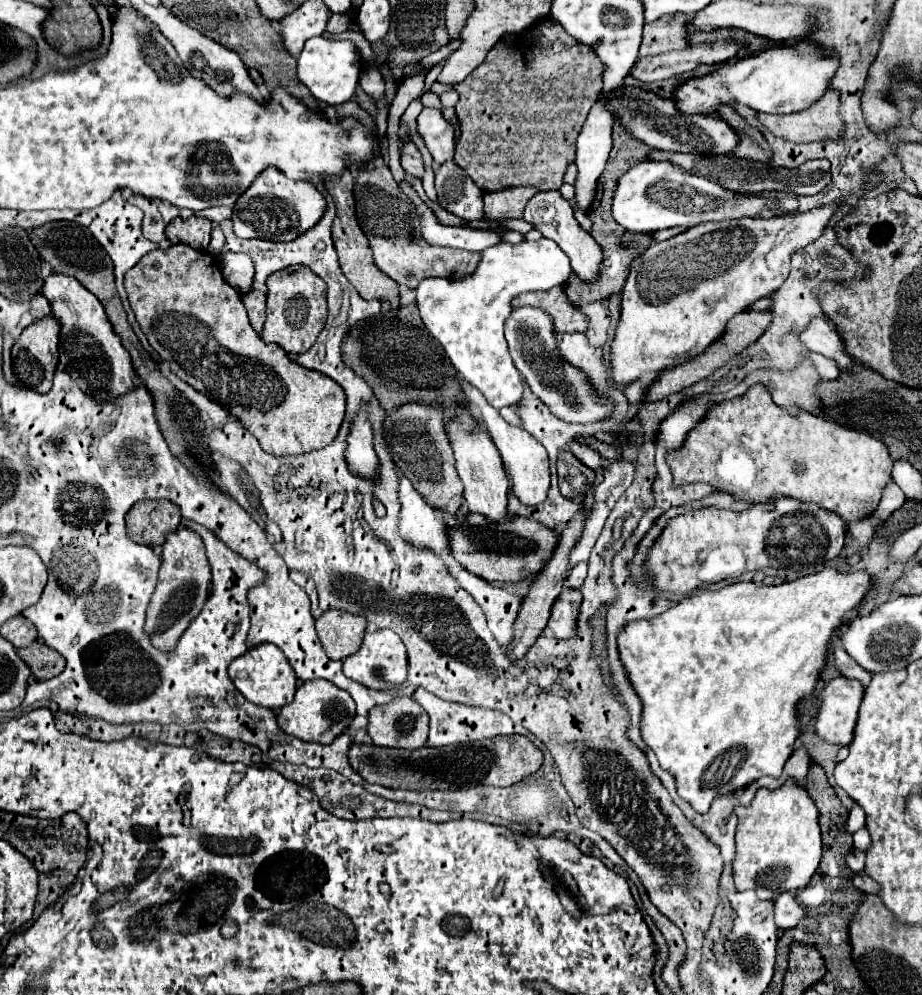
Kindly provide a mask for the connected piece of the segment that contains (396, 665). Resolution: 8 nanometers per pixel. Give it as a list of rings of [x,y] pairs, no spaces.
[[[376,630],[366,634],[360,650],[344,660],[344,674],[364,684],[366,688],[374,688],[374,690],[390,690],[400,686],[408,674],[408,656],[404,642],[392,630]]]

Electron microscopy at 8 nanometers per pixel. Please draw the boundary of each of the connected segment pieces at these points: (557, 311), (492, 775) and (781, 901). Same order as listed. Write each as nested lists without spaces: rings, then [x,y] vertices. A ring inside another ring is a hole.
[[[552,288],[548,292],[524,292],[518,296],[516,302],[512,302],[514,308],[518,306],[534,306],[542,308],[548,316],[552,316],[556,332],[584,332],[586,330],[586,318],[578,312],[574,304],[568,302],[564,288]]]
[[[502,736],[464,746],[444,748],[380,748],[374,744],[352,744],[348,750],[350,766],[366,780],[400,790],[460,790],[478,784],[510,786],[534,774],[542,766],[542,752],[526,736]]]
[[[794,894],[792,896],[780,896],[778,900],[774,900],[774,920],[776,920],[776,926],[780,930],[794,928],[802,920],[802,916],[804,916],[804,910],[796,902]]]

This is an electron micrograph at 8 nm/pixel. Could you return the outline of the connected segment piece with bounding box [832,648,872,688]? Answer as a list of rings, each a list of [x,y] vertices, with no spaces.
[[[836,648],[832,654],[834,654],[834,666],[840,670],[842,676],[858,680],[864,688],[869,685],[872,679],[872,674],[866,672],[864,668],[860,668],[860,666],[846,654],[846,650]]]

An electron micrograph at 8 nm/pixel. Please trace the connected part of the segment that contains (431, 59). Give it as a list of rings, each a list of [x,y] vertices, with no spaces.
[[[454,40],[452,44],[444,46],[444,48],[442,48],[442,50],[438,50],[438,52],[432,52],[428,58],[424,58],[424,60],[422,60],[422,66],[424,66],[424,70],[426,70],[426,68],[430,68],[430,66],[434,66],[438,60],[446,58],[446,56],[448,56],[448,54],[450,54],[450,52],[452,52],[452,50],[458,46],[458,44],[460,44],[460,40]]]

